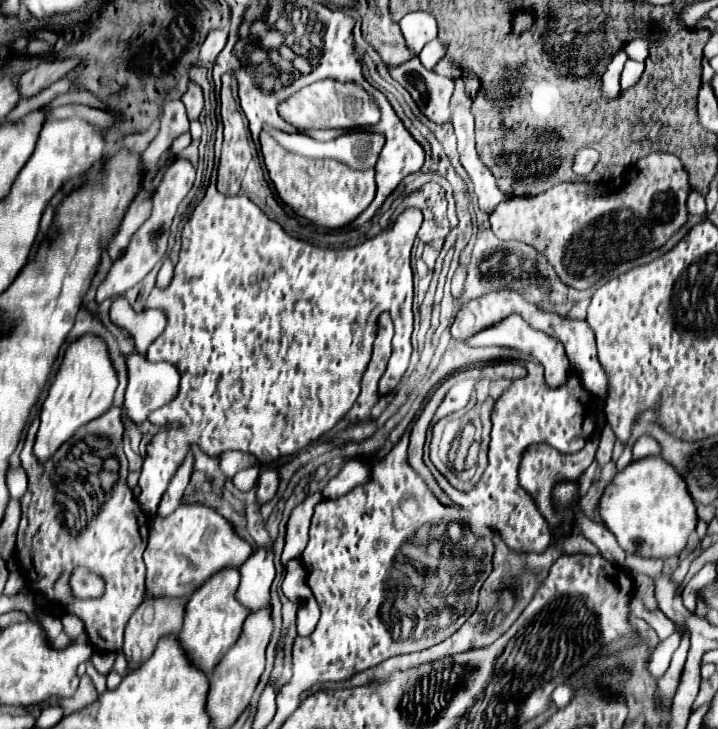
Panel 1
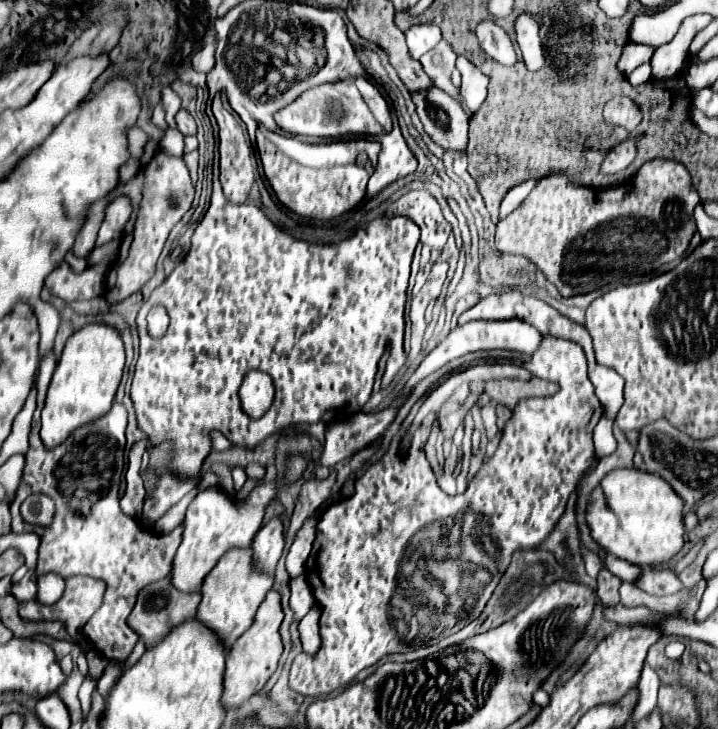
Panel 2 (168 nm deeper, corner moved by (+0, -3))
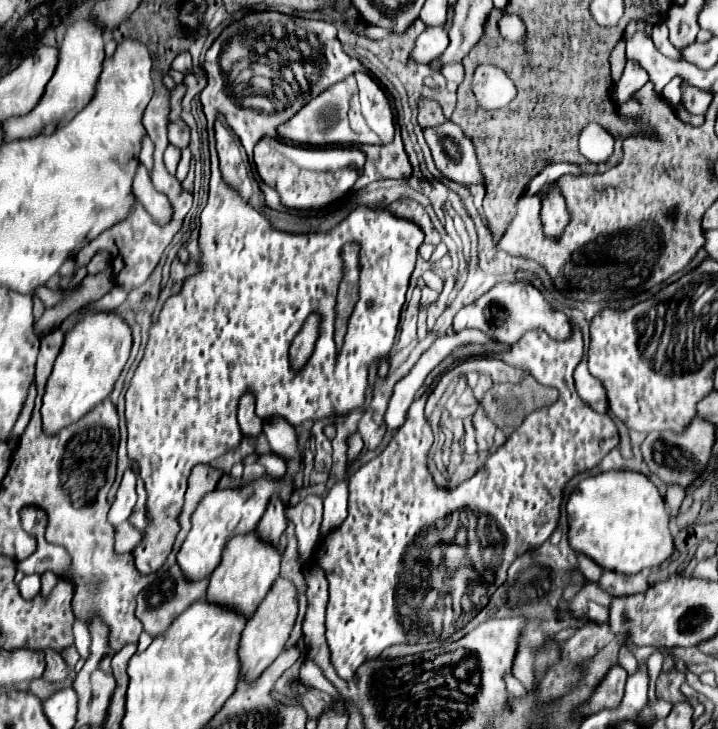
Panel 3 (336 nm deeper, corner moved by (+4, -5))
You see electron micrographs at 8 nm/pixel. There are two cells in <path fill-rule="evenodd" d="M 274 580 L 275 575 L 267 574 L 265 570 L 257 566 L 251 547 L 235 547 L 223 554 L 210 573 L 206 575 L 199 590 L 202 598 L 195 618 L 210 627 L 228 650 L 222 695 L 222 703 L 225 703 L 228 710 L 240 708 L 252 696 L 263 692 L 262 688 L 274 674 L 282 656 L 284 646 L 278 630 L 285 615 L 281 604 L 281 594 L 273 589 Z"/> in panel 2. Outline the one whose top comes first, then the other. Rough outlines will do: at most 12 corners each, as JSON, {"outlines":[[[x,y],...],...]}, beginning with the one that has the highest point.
{"outlines":[[[251,547],[204,578],[195,618],[228,650],[250,628],[275,575]],[[281,594],[228,649],[222,703],[240,708],[277,669]]]}

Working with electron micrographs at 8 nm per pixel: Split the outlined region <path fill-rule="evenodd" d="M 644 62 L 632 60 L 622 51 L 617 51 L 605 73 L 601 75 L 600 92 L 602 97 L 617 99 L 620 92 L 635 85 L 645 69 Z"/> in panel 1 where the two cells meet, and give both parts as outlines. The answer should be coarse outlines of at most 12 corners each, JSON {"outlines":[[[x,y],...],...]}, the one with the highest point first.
{"outlines":[[[617,51],[601,75],[602,97],[617,99],[620,76],[629,57]],[[626,60],[620,76],[621,92],[639,81],[644,62]]]}

